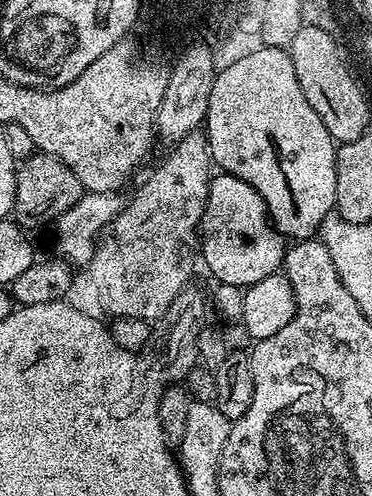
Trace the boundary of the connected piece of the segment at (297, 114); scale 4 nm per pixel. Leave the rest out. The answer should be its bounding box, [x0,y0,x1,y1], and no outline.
[203,48,337,242]

